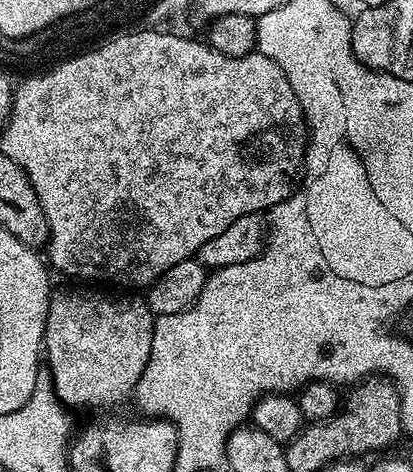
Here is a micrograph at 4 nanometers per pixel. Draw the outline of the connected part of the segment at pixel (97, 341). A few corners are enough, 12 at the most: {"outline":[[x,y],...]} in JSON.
{"outline":[[53,291],[42,352],[61,404],[129,399],[143,299]]}

